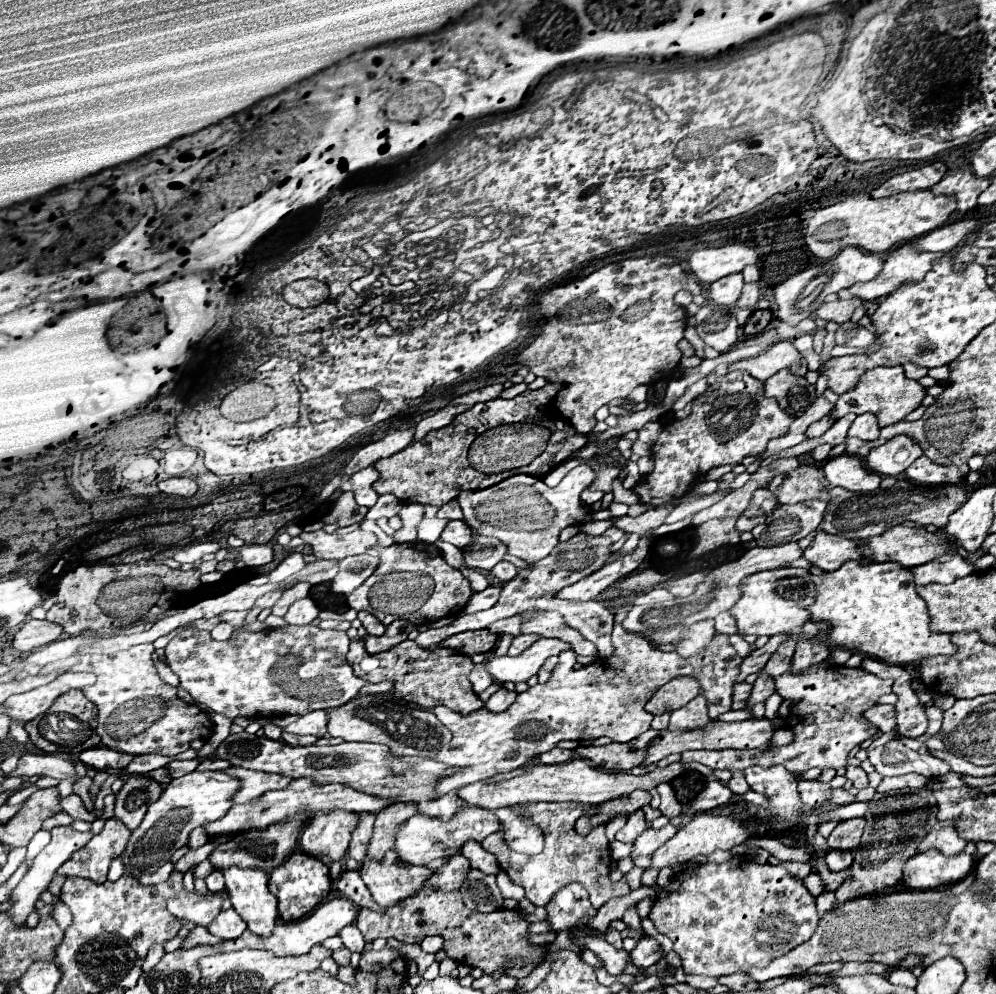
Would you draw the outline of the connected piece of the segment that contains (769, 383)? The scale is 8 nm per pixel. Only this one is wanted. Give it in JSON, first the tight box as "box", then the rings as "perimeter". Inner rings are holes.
{"box":[764,370,814,416],"perimeter":[[[780,370],[764,382],[764,394],[774,396],[782,410],[794,416],[802,416],[814,400],[814,386],[804,376],[796,376],[790,370]]]}

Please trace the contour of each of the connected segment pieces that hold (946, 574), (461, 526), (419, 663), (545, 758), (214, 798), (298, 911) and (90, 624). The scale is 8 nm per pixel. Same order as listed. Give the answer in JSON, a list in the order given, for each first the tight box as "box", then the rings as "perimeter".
[{"box":[912,556,976,584],"perimeter":[[[944,556],[944,558],[940,558],[940,562],[932,560],[918,568],[912,568],[912,570],[916,576],[916,584],[950,584],[958,580],[960,576],[972,574],[976,570],[976,566],[962,556],[950,556],[950,558]]]},{"box":[440,520,472,550],"perimeter":[[[452,520],[452,522],[448,522],[448,526],[444,528],[440,540],[450,542],[450,544],[454,544],[456,548],[464,550],[464,548],[470,544],[470,540],[472,540],[472,530],[470,530],[462,520]]]},{"box":[346,636,484,716],"perimeter":[[[356,636],[350,642],[350,650],[346,654],[346,662],[352,666],[354,674],[368,680],[368,682],[382,682],[382,680],[394,680],[394,694],[398,698],[404,698],[408,702],[414,702],[422,708],[434,708],[438,704],[468,716],[480,708],[484,708],[484,702],[474,694],[472,682],[468,680],[468,674],[474,668],[474,662],[468,654],[454,654],[454,650],[422,650],[412,640],[402,642],[400,646],[394,646],[392,650],[384,650],[380,654],[368,654],[364,650],[364,638]]]},{"box":[538,748,576,764],"perimeter":[[[554,748],[550,752],[544,752],[538,756],[538,762],[542,764],[560,764],[560,762],[568,762],[570,758],[574,758],[576,754],[572,750],[560,750],[560,748]]]},{"box":[122,770,240,876],"perimeter":[[[194,770],[182,778],[174,778],[164,788],[160,800],[148,806],[144,822],[132,832],[130,842],[122,854],[126,872],[136,876],[140,872],[154,872],[156,868],[166,864],[178,848],[186,846],[188,834],[194,828],[202,826],[208,820],[212,822],[222,818],[234,806],[232,798],[236,790],[240,790],[240,780],[236,776],[218,770],[206,770],[206,772]]]},{"box":[268,852,332,920],"perimeter":[[[292,852],[282,866],[272,870],[268,886],[270,886],[270,892],[278,898],[278,912],[282,920],[298,920],[326,900],[332,882],[330,882],[328,866],[324,862],[304,852]]]},{"box":[46,564,124,636],"perimeter":[[[88,564],[88,566],[78,566],[76,570],[64,574],[64,578],[58,584],[56,590],[56,604],[48,610],[46,618],[54,624],[60,624],[68,636],[78,636],[84,632],[96,632],[100,628],[112,628],[114,618],[106,616],[104,610],[100,610],[98,596],[102,586],[108,586],[116,580],[124,578],[122,570],[110,568],[108,564]]]}]

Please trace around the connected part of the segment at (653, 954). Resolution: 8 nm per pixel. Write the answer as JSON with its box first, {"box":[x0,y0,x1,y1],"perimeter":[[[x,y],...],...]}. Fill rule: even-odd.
{"box":[630,938,660,968],"perimeter":[[[642,938],[638,946],[630,952],[630,958],[638,968],[650,968],[652,964],[656,964],[660,954],[660,944],[654,938]]]}

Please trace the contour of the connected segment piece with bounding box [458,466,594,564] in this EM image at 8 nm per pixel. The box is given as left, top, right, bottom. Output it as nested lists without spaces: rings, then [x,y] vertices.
[[[590,466],[570,470],[556,488],[548,488],[542,478],[516,474],[500,484],[476,492],[462,492],[458,502],[464,512],[464,522],[482,536],[494,536],[508,546],[508,554],[526,560],[528,564],[546,558],[558,544],[558,536],[566,526],[580,524],[590,514],[590,506],[580,500],[584,488],[594,480]]]

